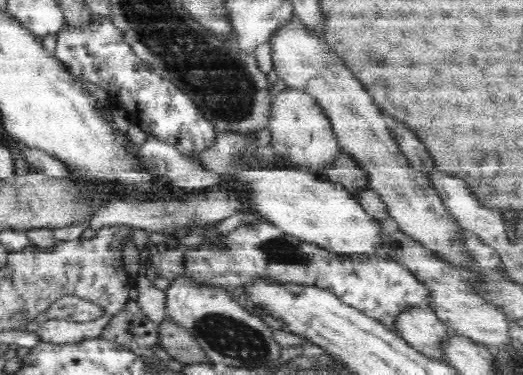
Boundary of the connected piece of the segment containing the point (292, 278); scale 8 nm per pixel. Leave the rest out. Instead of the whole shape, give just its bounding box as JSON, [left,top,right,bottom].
[185,219,432,332]

